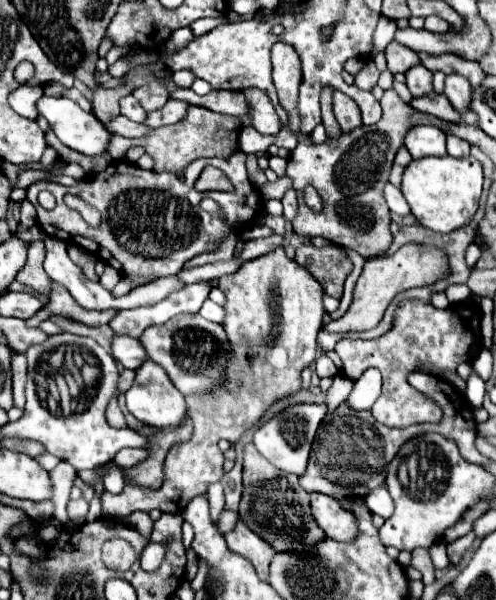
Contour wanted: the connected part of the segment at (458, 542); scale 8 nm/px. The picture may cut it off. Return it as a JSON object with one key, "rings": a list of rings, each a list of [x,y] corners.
{"rings":[[[471,531],[471,533],[467,533],[467,535],[459,537],[459,539],[455,539],[453,543],[447,543],[447,555],[449,555],[449,561],[451,561],[453,565],[457,565],[459,559],[461,559],[461,555],[471,547],[473,541],[475,541],[475,533]]]}

